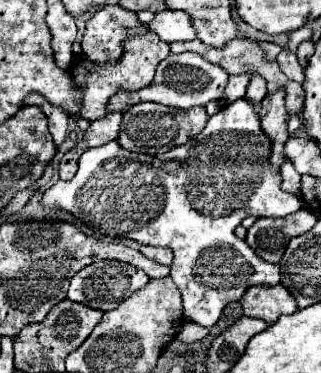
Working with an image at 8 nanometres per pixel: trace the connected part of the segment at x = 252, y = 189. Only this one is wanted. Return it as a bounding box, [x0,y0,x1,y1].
[42,98,300,328]

